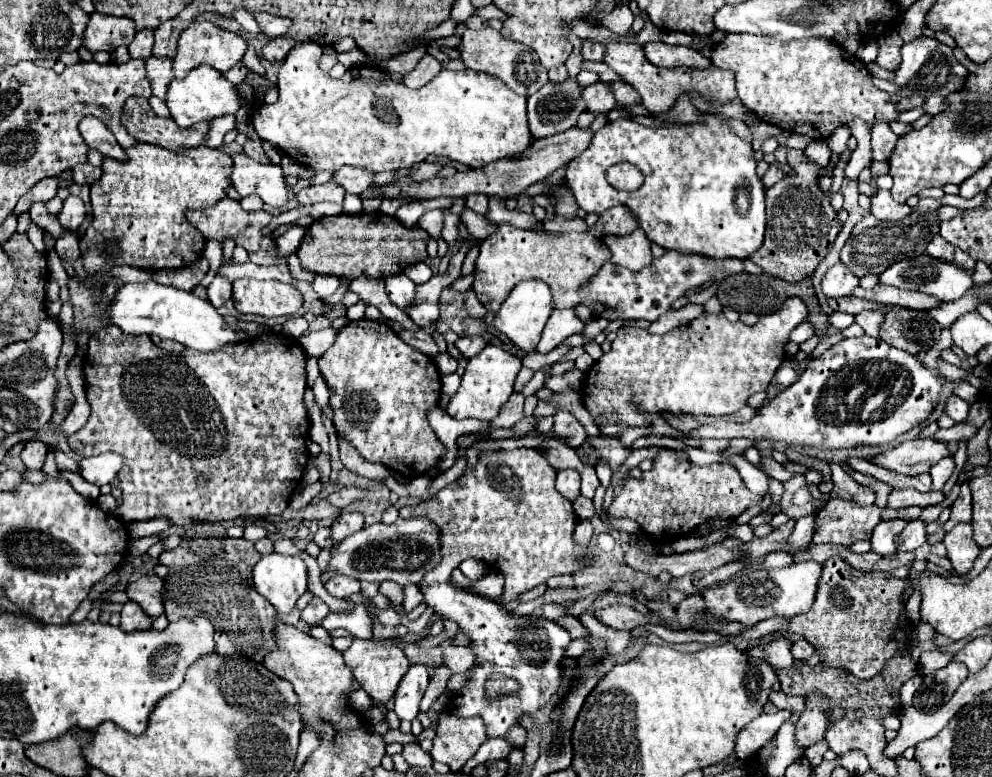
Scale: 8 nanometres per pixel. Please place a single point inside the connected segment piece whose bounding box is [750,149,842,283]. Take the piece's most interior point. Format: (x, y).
(799, 233)

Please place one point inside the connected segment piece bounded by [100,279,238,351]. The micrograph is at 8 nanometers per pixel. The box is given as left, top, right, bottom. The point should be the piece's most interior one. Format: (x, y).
(151, 308)

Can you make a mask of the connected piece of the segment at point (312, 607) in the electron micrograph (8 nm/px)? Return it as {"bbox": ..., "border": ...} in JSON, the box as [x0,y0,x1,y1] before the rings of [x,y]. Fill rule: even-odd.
{"bbox":[296,597,330,634],"border":[[[314,597],[314,599],[310,601],[310,605],[301,611],[300,620],[296,627],[309,634],[310,627],[320,625],[328,613],[330,613],[330,607],[328,607],[322,599]]]}

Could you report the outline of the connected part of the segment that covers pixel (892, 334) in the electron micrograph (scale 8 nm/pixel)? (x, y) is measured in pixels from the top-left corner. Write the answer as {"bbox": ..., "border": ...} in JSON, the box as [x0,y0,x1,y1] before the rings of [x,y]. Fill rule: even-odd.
{"bbox":[880,307,940,355],"border":[[[892,307],[884,317],[880,339],[916,355],[938,343],[940,325],[926,311]]]}

